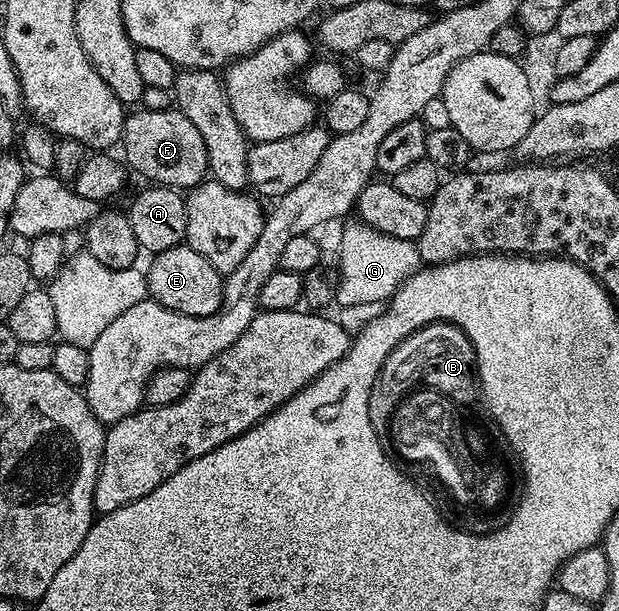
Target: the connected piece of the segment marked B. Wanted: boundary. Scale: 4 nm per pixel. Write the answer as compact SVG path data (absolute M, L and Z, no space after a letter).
M428 318L420 326L412 326L404 338L396 338L396 346L384 354L380 366L376 366L378 382L372 388L372 408L370 416L378 430L382 444L386 446L386 432L390 430L390 420L386 412L398 400L398 396L414 384L432 384L442 386L442 400L476 400L480 394L488 397L484 387L484 370L480 370L480 350L476 350L476 338L468 334L468 329L460 326L456 318Z

